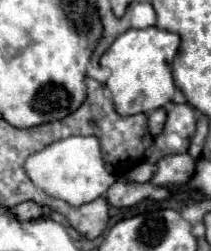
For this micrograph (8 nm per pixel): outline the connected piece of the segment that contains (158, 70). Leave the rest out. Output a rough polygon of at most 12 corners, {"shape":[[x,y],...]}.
{"shape":[[127,30],[103,52],[121,116],[171,102],[179,36]]}

